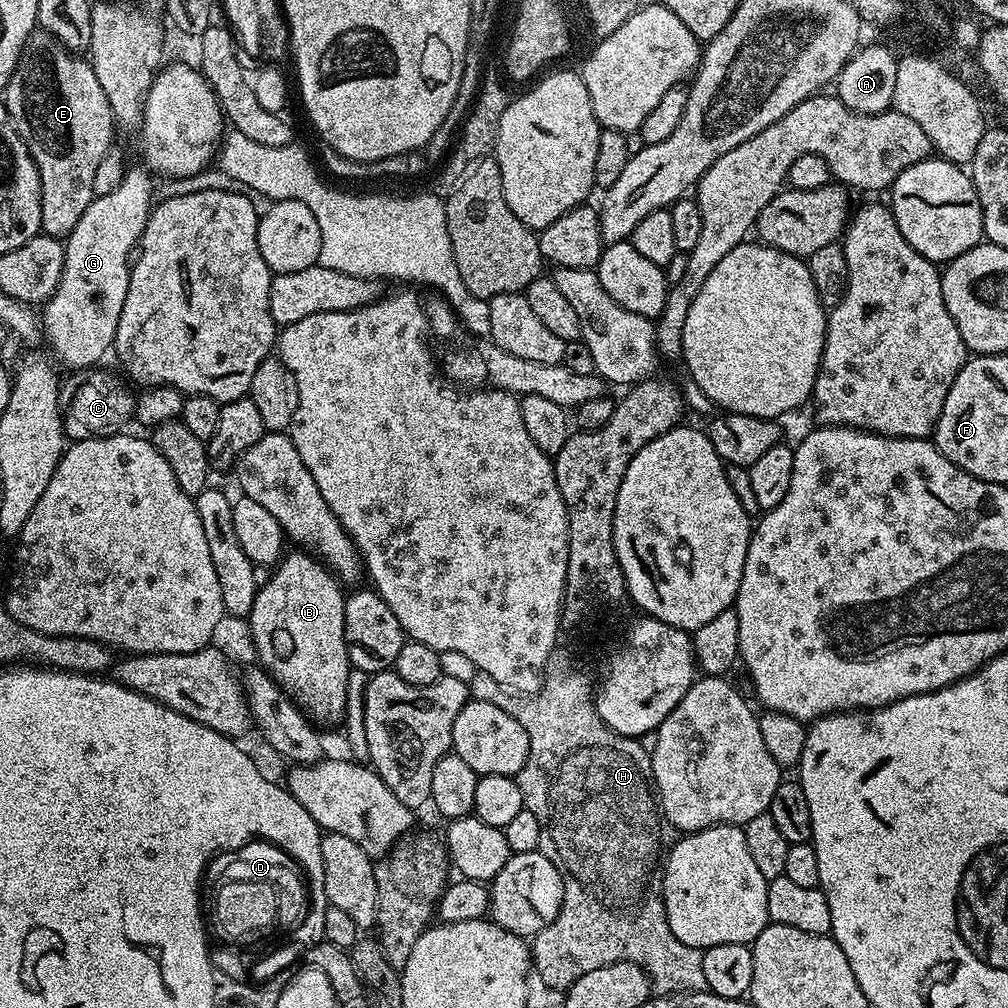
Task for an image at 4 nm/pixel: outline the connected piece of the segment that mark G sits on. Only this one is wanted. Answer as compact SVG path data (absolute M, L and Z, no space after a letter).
M129 167L116 189L101 196L93 195L90 206L86 206L86 214L78 218L78 226L74 226L66 238L62 278L54 294L43 305L44 312L42 308L42 336L48 339L53 354L68 368L91 369L96 366L91 364L98 363L107 352L109 355L115 345L122 302L126 302L130 261L154 207L153 187L153 177L143 167Z

